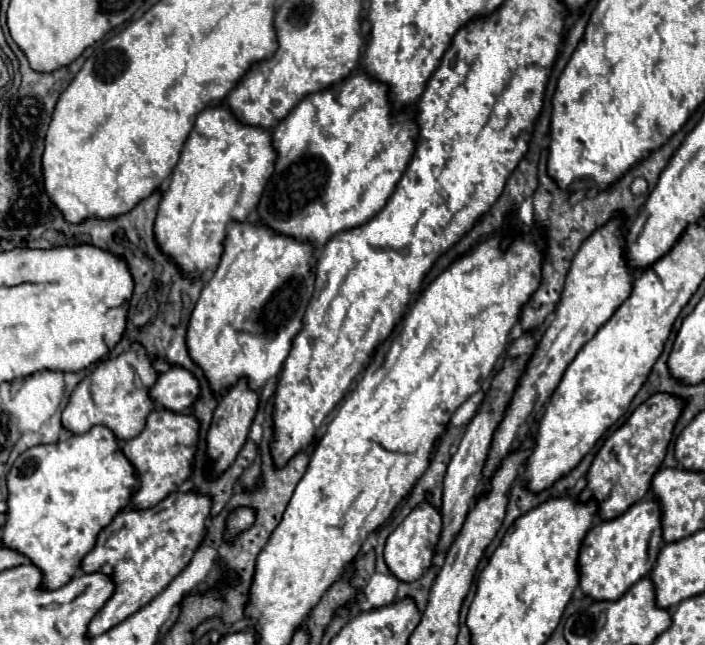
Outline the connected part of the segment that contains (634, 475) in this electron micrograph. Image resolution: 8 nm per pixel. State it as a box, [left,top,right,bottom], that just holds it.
[578,393,686,519]

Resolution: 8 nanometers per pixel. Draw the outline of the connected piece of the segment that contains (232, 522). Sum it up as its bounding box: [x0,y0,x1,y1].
[226,509,254,539]

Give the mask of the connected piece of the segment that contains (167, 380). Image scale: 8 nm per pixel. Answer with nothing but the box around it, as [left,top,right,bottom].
[150,367,200,411]

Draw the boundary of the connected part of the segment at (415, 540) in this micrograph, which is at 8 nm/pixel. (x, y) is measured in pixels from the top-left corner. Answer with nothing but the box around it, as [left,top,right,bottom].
[384,503,442,581]

